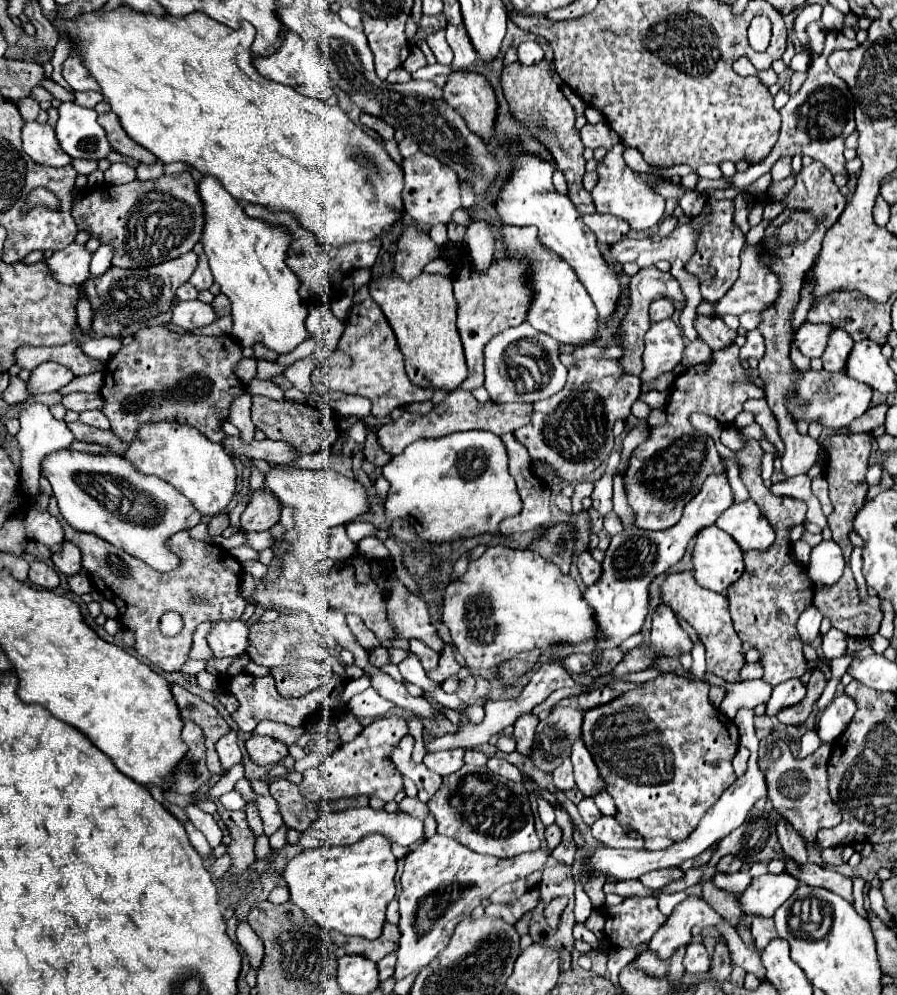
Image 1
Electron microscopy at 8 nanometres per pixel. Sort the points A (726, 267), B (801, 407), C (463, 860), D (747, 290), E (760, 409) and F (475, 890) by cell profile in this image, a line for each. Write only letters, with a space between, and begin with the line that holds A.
A
B
C F
D
E

